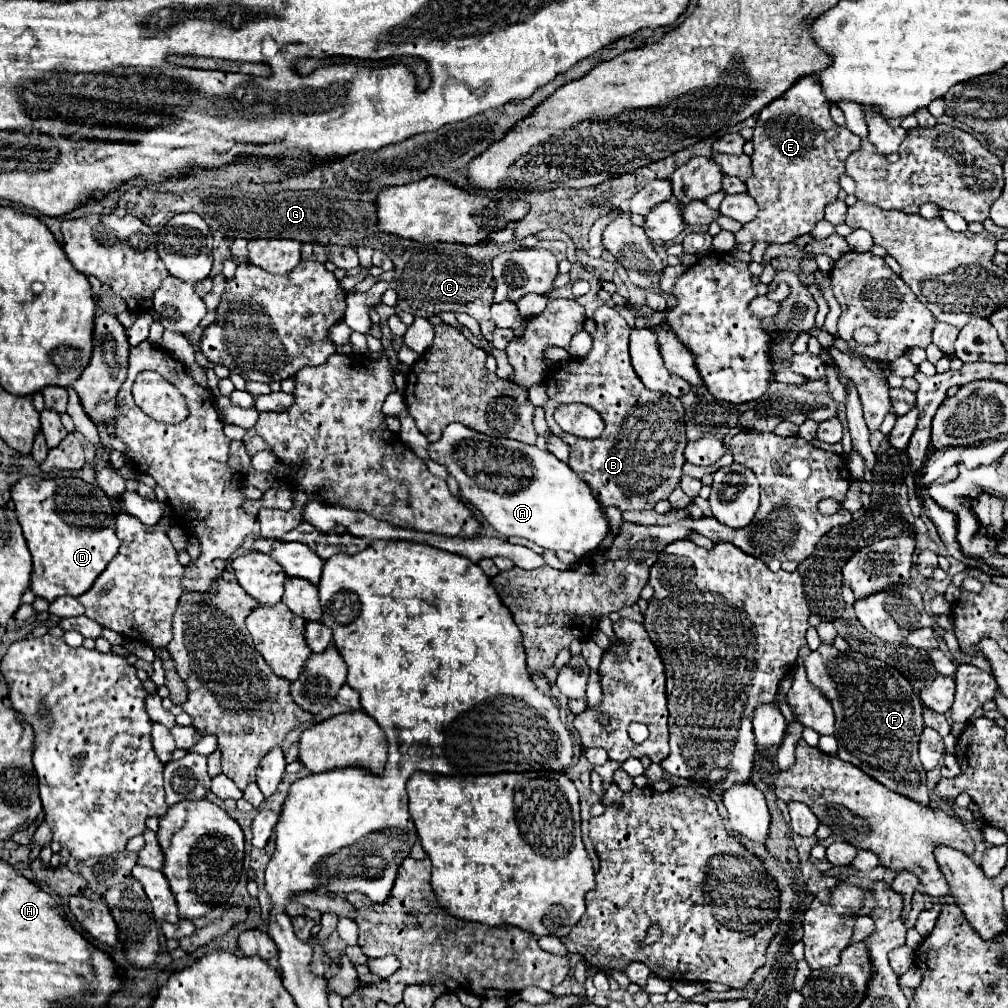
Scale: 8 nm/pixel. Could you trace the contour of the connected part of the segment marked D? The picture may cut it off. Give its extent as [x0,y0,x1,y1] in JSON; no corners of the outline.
[11,476,121,602]

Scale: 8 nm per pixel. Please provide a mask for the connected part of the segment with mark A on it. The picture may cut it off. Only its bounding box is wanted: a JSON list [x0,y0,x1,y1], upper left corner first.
[429,424,609,558]

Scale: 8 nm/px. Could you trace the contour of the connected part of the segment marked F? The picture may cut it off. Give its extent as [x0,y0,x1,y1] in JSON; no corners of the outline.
[805,644,929,806]

